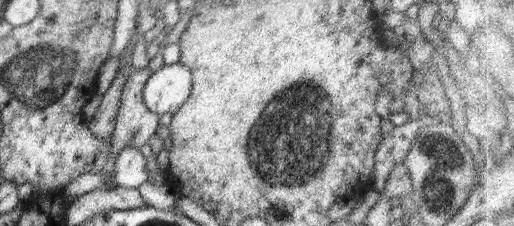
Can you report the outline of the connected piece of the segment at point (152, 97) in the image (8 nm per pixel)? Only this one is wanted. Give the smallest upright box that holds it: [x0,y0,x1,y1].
[142,64,192,116]

